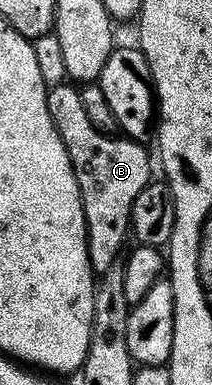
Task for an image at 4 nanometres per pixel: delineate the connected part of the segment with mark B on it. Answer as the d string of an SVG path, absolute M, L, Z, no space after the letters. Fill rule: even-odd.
M76 85L48 87L47 112L51 112L51 120L63 140L63 148L67 148L67 156L79 184L89 259L94 271L105 271L122 257L126 249L125 234L127 238L131 204L135 204L135 196L139 196L139 192L143 192L143 188L151 180L149 154L142 143L117 134L104 134L99 128L95 128L83 108L81 91Z

